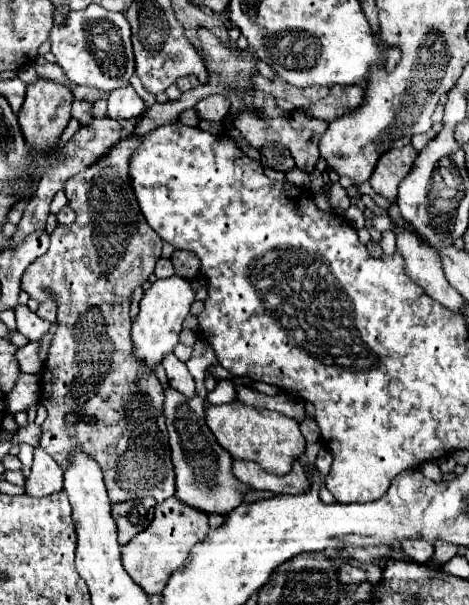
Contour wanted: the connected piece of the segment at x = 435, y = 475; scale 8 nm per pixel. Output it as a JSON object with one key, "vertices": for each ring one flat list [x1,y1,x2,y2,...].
{"vertices":[[434,461,425,462,422,465,421,472,424,476,434,480,435,482,440,482,443,479,443,474,438,464]]}

